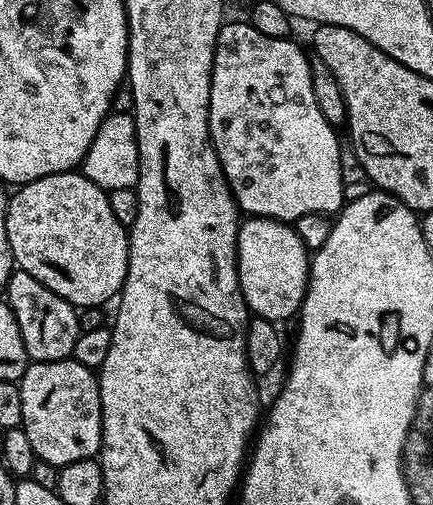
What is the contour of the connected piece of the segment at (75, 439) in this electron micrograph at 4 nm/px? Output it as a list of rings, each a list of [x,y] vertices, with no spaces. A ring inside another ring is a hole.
[[[71,359],[32,361],[18,384],[22,395],[22,427],[39,460],[59,467],[99,454],[104,424],[100,414],[100,383],[93,370]]]

